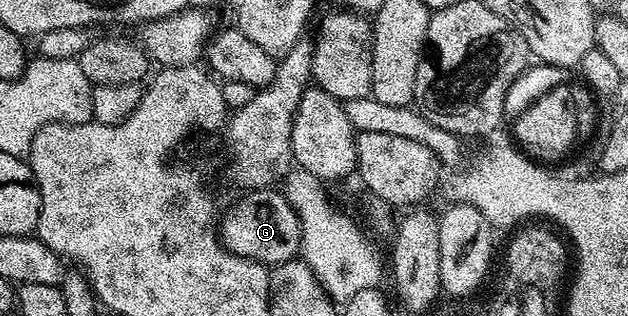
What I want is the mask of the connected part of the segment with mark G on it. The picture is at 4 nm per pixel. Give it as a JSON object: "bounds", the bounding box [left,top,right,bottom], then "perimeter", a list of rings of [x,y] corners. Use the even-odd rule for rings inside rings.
{"bounds":[218,188,304,268],"perimeter":[[[252,188],[245,198],[223,211],[218,223],[218,233],[225,246],[243,258],[253,258],[275,268],[281,262],[289,262],[301,253],[304,240],[300,217],[295,208],[288,203],[287,193],[276,188]]]}

